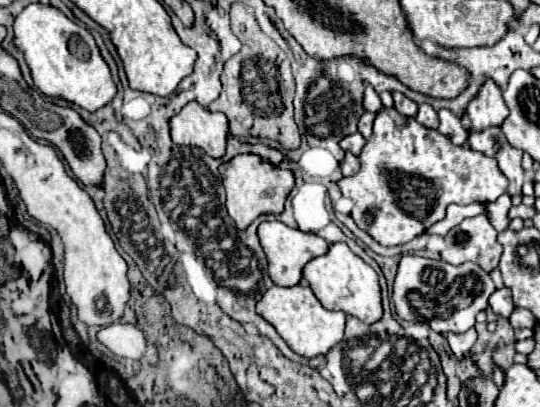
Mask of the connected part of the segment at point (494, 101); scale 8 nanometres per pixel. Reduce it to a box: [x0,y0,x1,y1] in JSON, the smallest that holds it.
[467,82,509,132]

